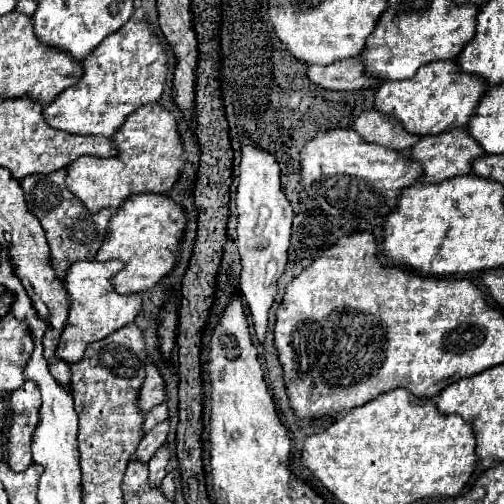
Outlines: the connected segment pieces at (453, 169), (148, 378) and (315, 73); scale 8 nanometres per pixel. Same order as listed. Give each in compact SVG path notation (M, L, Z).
M463 128L441 132L441 134L435 134L435 136L423 136L411 148L411 160L421 164L421 168L423 168L423 174L421 174L423 182L441 182L441 180L447 180L447 178L469 174L473 160L479 158L481 154L483 154L483 150L479 148L479 144Z
M149 362L145 368L145 380L143 386L139 388L139 398L137 398L137 408L141 412L149 412L151 408L155 408L157 404L161 404L165 400L165 392L163 392L163 378L159 376L157 368Z
M359 58L339 60L329 66L307 64L307 76L317 86L329 90L359 90L377 84L375 78L363 74L363 64Z

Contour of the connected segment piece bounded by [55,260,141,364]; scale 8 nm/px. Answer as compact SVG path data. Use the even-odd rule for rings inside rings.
M91 260L91 262L71 264L65 278L61 280L69 296L69 314L67 314L67 322L57 344L57 352L55 352L59 360L67 364L79 362L83 358L83 350L87 344L113 334L115 330L133 322L133 318L139 314L141 296L139 294L121 296L121 294L115 294L111 286L111 276L115 276L115 272L121 268L123 264L119 260L107 260L107 262Z

